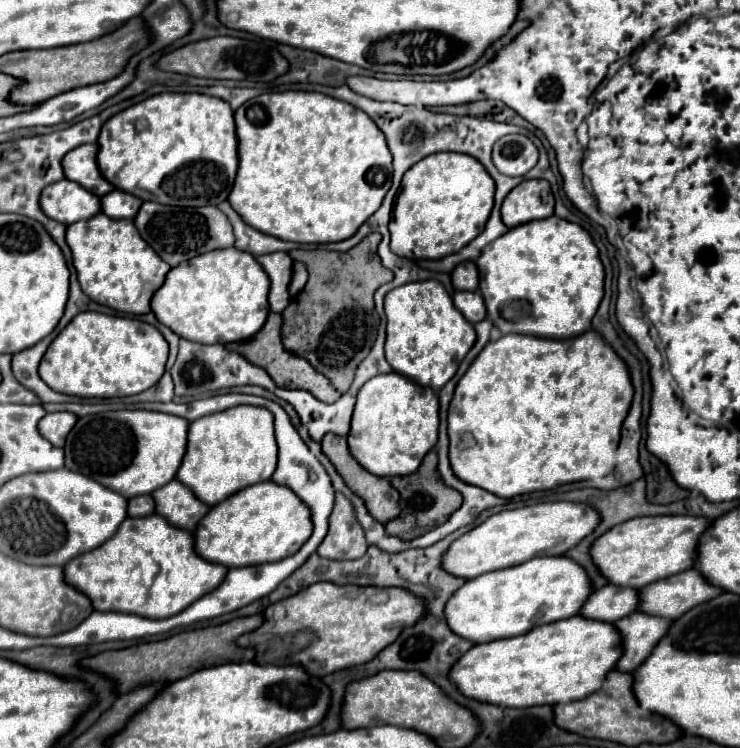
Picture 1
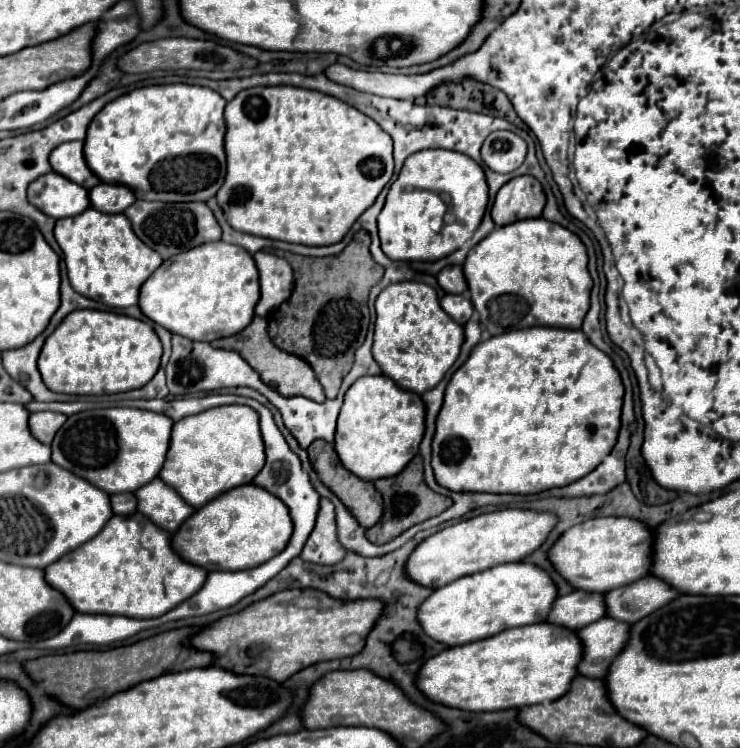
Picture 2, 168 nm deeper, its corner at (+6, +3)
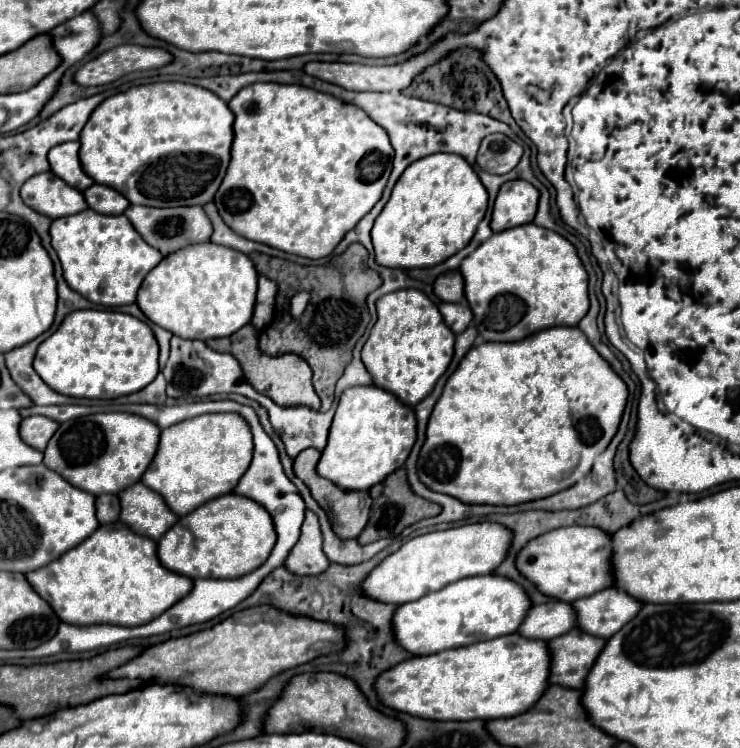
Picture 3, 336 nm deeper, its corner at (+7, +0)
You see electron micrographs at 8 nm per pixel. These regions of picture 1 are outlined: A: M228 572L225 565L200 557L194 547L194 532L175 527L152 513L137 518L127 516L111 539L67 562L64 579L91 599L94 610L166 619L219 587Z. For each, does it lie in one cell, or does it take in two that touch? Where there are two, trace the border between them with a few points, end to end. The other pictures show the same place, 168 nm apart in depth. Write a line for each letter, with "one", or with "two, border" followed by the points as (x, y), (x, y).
A: one

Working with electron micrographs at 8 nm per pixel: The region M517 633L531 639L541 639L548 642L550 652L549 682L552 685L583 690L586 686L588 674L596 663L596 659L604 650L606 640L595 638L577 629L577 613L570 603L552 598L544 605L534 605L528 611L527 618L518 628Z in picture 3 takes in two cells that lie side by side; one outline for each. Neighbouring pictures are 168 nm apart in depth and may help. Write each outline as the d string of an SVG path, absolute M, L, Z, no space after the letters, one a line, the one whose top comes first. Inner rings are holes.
M552 598L544 605L534 605L528 611L527 618L520 625L517 633L520 633L523 637L549 642L549 640L555 639L556 636L568 634L571 629L575 628L577 628L577 613L576 610L573 610L572 604Z
M577 628L549 640L550 684L583 690L592 666L606 646L606 640Z

